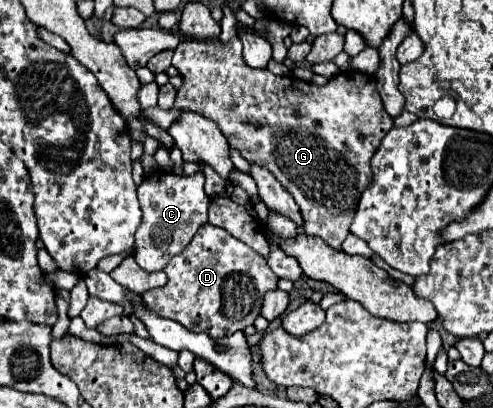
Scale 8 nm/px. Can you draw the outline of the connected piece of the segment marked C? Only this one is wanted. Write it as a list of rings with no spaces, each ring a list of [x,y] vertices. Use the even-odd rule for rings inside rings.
[[[159,170],[141,182],[137,196],[143,210],[143,222],[135,232],[135,262],[143,270],[163,270],[173,256],[185,250],[195,232],[207,224],[205,214],[211,200],[207,198],[203,184],[205,178],[201,172],[193,176],[175,176],[165,170]]]

